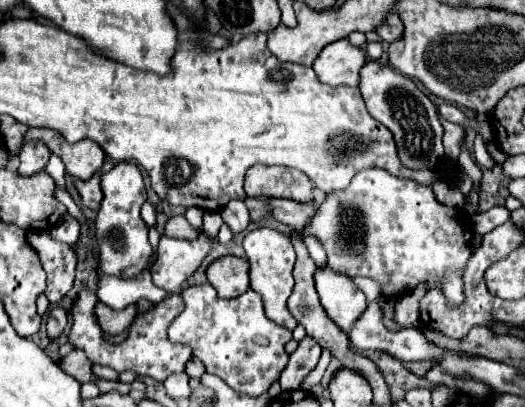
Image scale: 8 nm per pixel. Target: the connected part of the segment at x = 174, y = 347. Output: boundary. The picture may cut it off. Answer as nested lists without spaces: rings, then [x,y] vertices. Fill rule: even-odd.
[[[82,290],[78,294],[78,300],[74,302],[74,306],[70,310],[70,314],[74,318],[74,324],[72,324],[70,338],[68,338],[76,348],[84,350],[94,364],[110,366],[116,372],[132,370],[138,376],[150,376],[150,378],[154,378],[158,382],[164,382],[170,374],[184,372],[186,362],[192,358],[192,350],[188,346],[184,346],[184,344],[172,344],[168,340],[168,334],[166,334],[168,326],[174,322],[174,318],[184,308],[184,300],[182,300],[180,294],[174,294],[174,296],[166,298],[166,300],[162,300],[160,304],[156,304],[154,310],[150,310],[150,312],[146,312],[142,316],[136,316],[128,338],[118,346],[112,346],[102,338],[102,330],[96,324],[96,316],[94,316],[94,306],[96,304],[98,304],[98,298],[96,298],[94,292]]]

